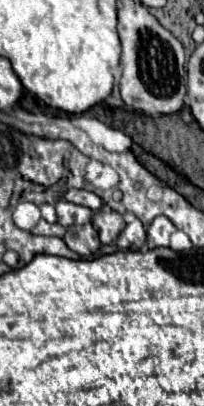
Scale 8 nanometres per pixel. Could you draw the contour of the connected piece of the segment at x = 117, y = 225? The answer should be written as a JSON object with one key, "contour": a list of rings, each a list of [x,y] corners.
{"contour":[[[108,211],[104,215],[96,215],[94,221],[92,221],[92,225],[98,231],[102,244],[114,243],[118,239],[120,231],[126,227],[122,215],[116,213],[116,211]]]}

